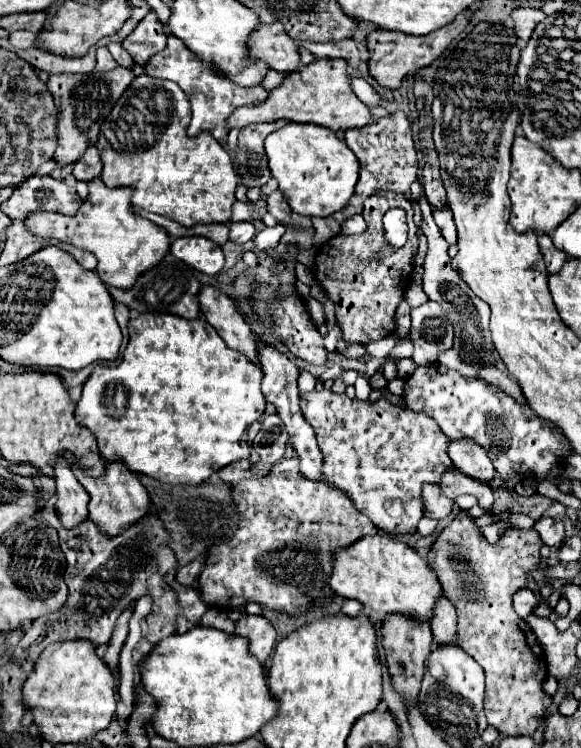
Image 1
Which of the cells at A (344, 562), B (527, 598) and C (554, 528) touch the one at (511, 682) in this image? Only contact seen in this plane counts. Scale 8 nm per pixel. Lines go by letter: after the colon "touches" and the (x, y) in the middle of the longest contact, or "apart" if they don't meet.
A: touches (435, 576)
B: touches (513, 604)
C: touches (539, 535)

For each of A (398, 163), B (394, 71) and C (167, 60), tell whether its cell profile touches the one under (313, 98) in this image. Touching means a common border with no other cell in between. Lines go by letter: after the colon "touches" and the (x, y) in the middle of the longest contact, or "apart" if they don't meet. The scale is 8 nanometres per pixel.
A: touches (360, 127)
B: apart
C: touches (242, 105)

